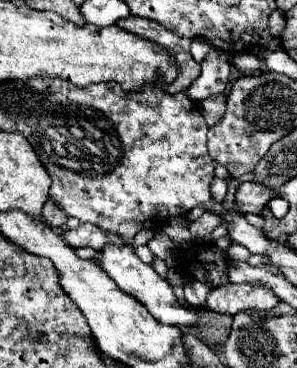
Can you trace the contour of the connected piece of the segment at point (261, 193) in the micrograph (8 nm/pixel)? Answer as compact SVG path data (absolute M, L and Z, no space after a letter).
M241 183L235 193L235 209L239 213L261 213L275 193L259 183Z

